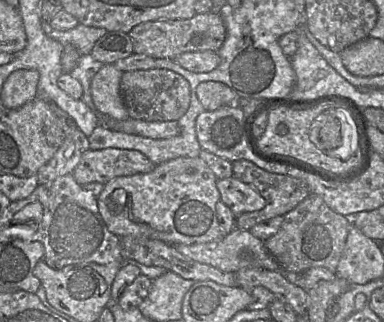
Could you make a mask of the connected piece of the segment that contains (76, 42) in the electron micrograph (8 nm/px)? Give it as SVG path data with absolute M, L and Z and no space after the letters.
M42 21L44 33L60 44L71 44L82 54L90 54L96 42L108 31L104 28L95 28L78 24L75 28L67 31L58 31L51 28L48 22Z

